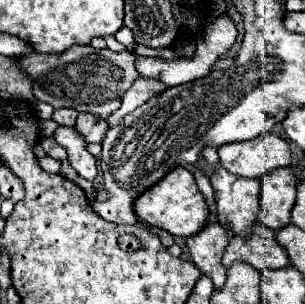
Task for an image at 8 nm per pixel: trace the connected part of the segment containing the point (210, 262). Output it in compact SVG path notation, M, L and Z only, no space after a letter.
M207 222L201 232L187 238L187 250L193 258L193 264L213 280L215 288L223 288L225 284L225 268L221 258L231 238L233 232L219 222Z

